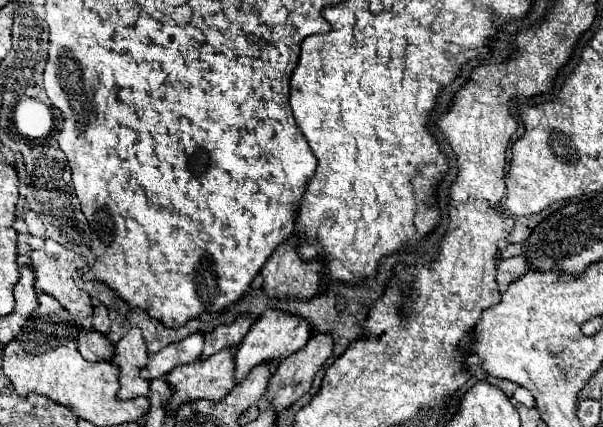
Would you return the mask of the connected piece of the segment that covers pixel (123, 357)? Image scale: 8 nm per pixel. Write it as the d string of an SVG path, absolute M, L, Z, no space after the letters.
M132 328L116 344L112 364L120 366L120 400L148 396L148 382L140 376L140 370L148 364L148 350L140 328Z

